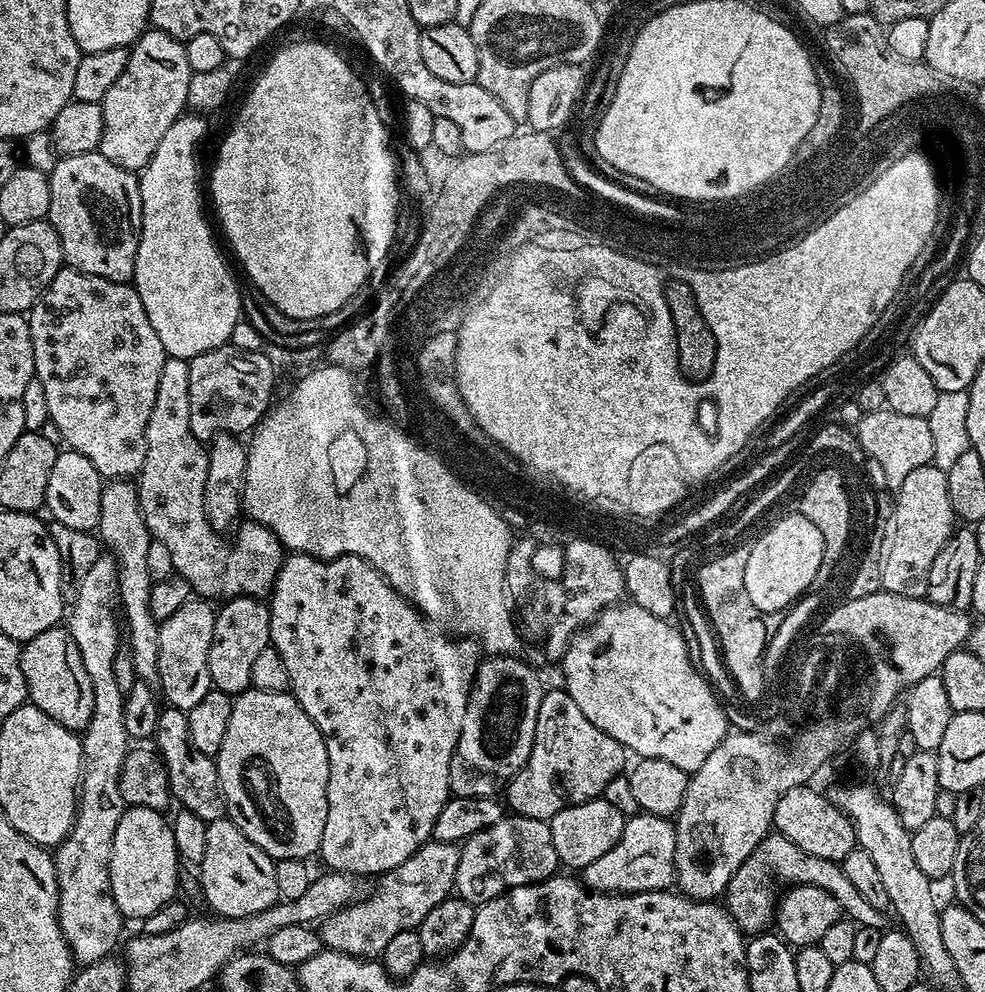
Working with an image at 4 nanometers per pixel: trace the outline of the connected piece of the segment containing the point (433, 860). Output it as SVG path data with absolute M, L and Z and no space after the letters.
M431 839L414 850L414 854L410 854L402 866L379 877L377 884L380 885L372 893L369 891L363 898L319 921L321 945L328 950L361 958L383 957L386 946L397 934L419 929L422 918L426 918L426 914L430 914L438 902L453 895L460 849L460 844Z

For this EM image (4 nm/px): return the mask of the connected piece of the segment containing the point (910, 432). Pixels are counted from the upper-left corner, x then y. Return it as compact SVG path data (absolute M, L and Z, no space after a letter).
M866 412L854 429L855 436L860 443L863 455L876 463L878 471L884 475L883 482L889 489L895 490L906 482L907 476L918 466L932 463L934 442L930 435L927 416L913 418L910 414L897 412Z

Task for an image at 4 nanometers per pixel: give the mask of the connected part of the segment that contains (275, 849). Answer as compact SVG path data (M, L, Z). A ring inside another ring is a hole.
M250 687L232 701L230 723L222 738L222 750L215 756L218 782L224 795L227 819L239 826L242 834L273 860L303 860L320 850L322 830L326 827L330 762L326 742L314 722L302 710L291 691L275 692Z

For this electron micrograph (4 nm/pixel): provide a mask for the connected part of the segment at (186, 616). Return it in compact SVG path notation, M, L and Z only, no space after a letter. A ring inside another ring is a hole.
M190 598L186 602L182 602L182 606L178 606L178 610L174 610L174 614L170 614L170 618L166 618L159 625L158 674L160 677L158 688L163 699L165 701L168 699L167 703L171 707L186 713L194 706L198 706L198 702L202 702L202 698L206 698L208 692L213 691L210 678L210 642L214 638L216 614L217 609L207 599Z

